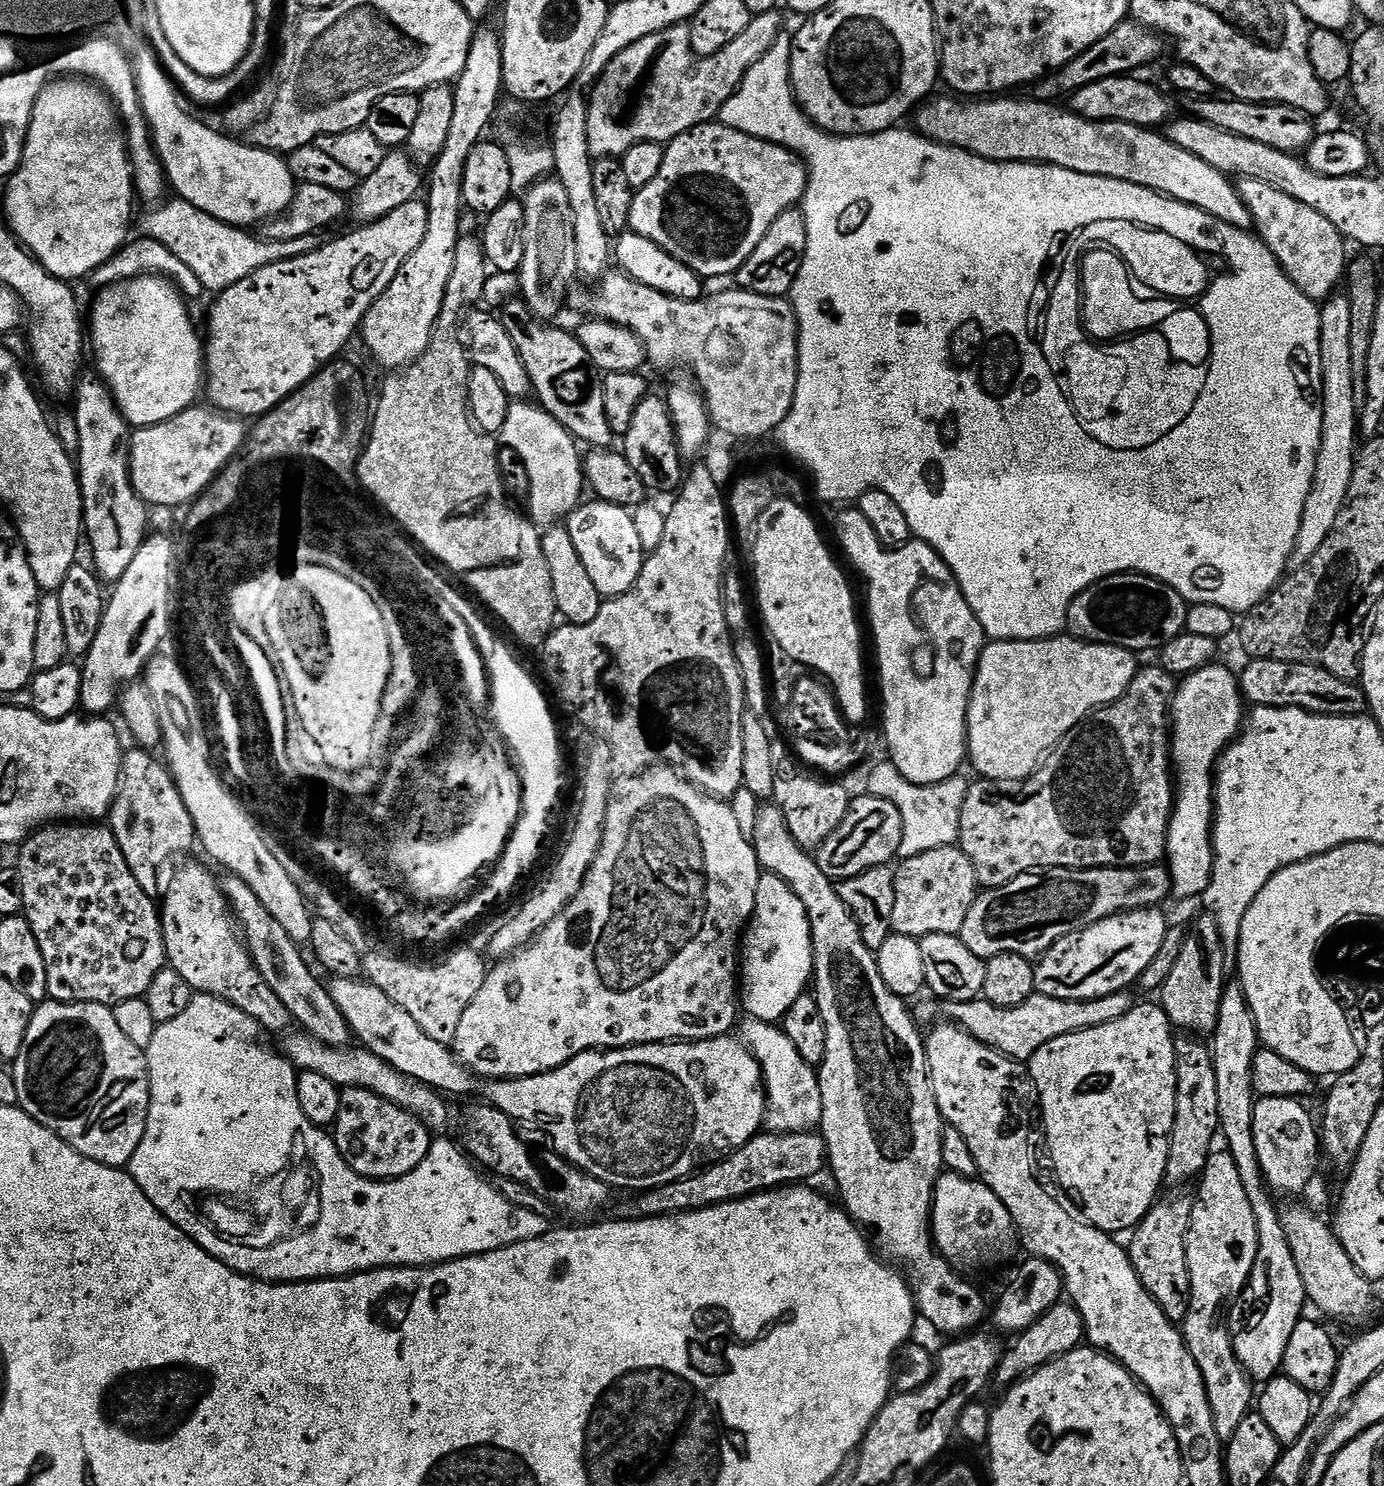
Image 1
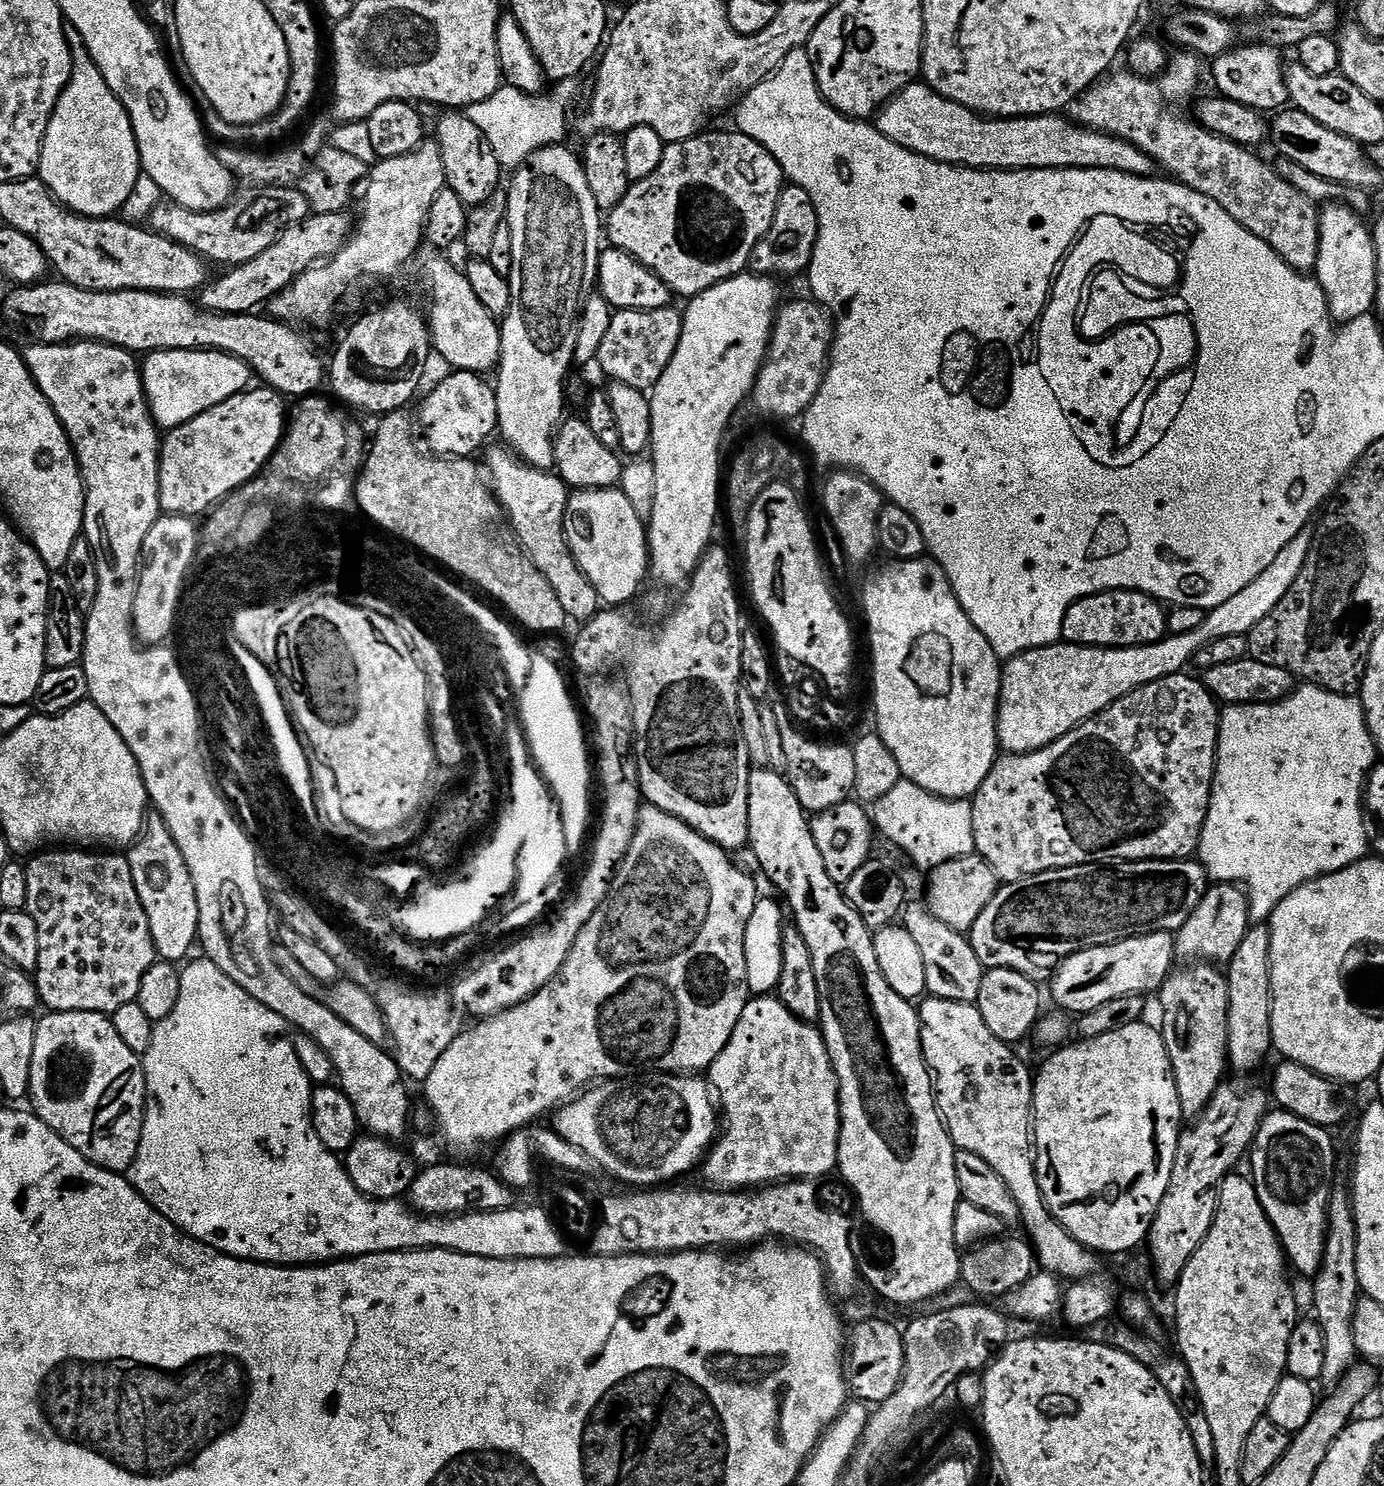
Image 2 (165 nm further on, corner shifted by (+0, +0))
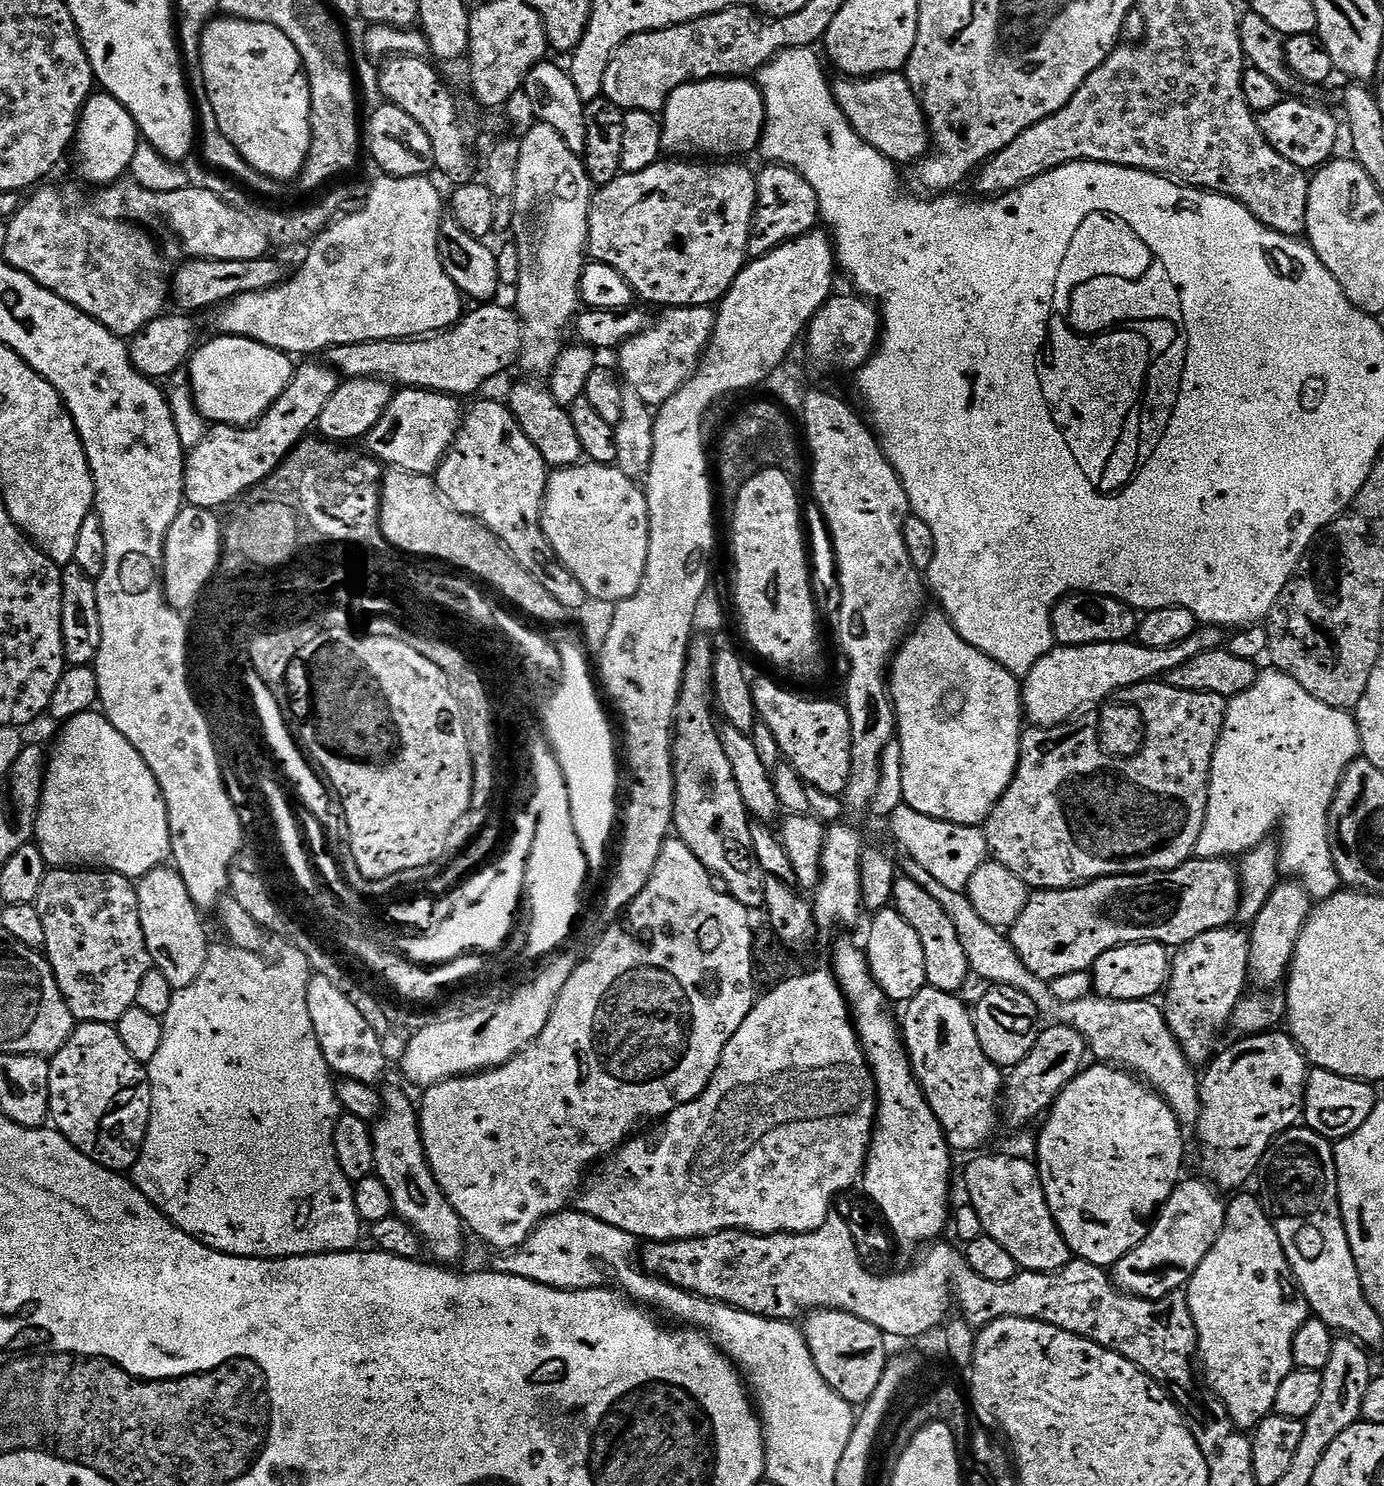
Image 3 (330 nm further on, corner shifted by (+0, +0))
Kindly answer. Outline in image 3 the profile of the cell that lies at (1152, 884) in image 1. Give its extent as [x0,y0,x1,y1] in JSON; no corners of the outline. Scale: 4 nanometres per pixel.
[1010,858,1240,982]

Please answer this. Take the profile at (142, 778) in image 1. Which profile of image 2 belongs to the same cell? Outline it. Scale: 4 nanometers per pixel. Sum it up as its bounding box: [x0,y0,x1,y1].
[126,814,200,962]

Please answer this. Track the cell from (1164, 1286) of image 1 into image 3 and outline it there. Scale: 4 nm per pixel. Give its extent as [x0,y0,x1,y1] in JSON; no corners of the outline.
[1194,1030,1310,1189]

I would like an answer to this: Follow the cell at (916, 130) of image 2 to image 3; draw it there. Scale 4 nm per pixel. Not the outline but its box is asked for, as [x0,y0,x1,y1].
[832,72,929,166]

